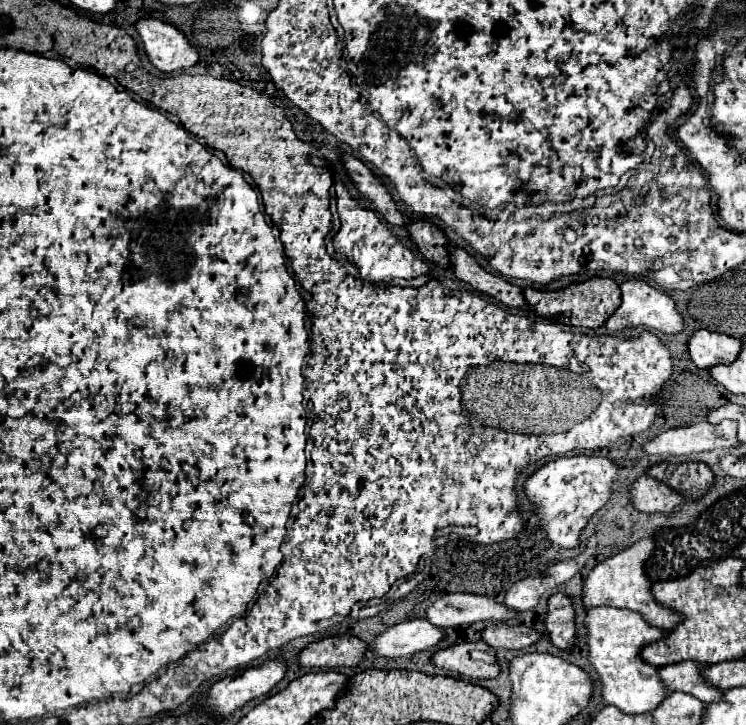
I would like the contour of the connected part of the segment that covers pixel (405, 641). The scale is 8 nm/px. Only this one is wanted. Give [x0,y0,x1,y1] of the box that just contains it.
[367,619,443,657]

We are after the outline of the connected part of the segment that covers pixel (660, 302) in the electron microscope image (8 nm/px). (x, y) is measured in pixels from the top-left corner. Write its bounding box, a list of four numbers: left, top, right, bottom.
[605,279,683,333]

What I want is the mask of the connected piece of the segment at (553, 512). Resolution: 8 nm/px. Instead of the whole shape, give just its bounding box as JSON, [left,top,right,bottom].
[525,455,617,547]

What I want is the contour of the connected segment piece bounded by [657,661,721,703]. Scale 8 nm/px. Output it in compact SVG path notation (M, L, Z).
M679 661L679 665L663 665L657 669L659 679L667 691L683 691L697 697L703 703L713 703L721 699L721 691L711 687L699 673L699 663Z

